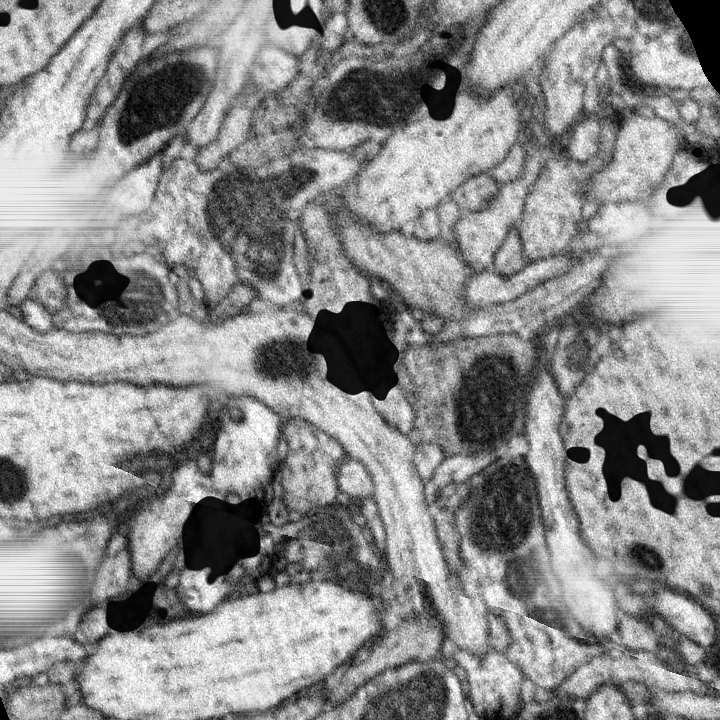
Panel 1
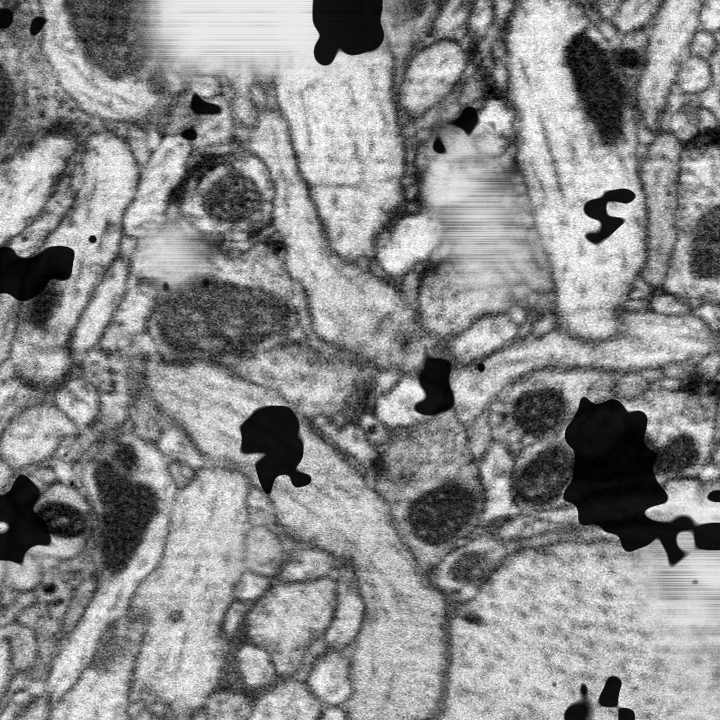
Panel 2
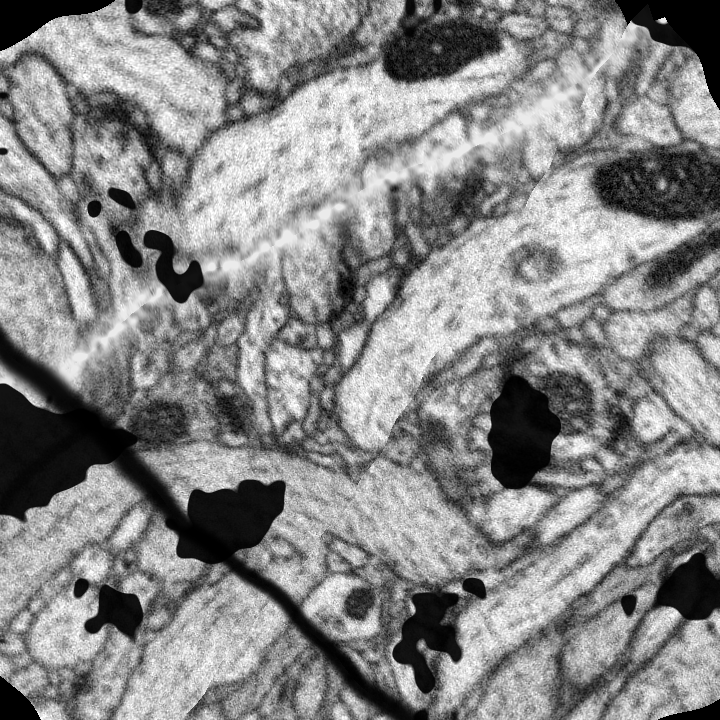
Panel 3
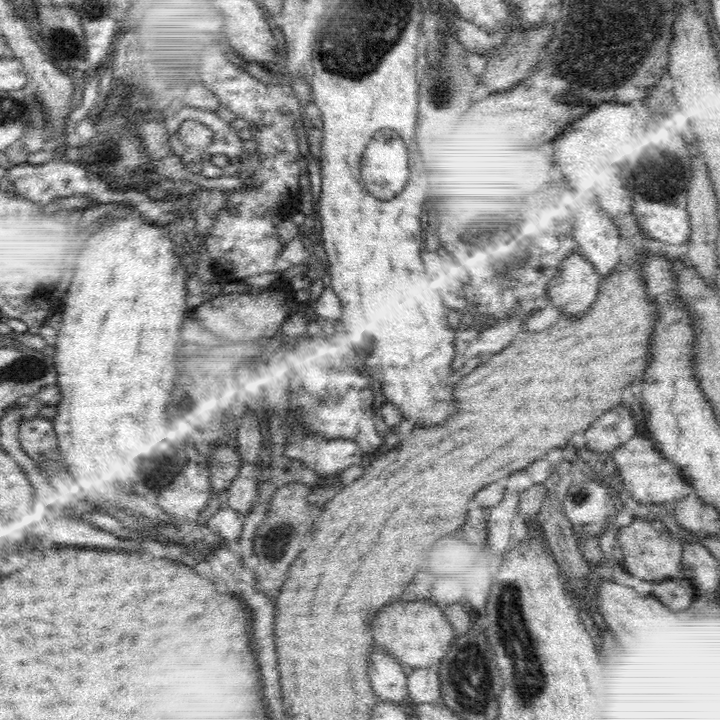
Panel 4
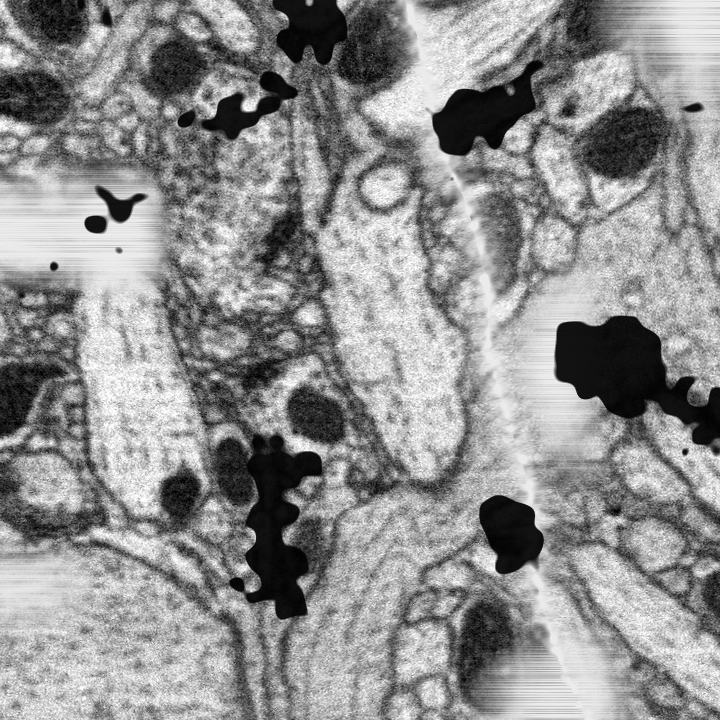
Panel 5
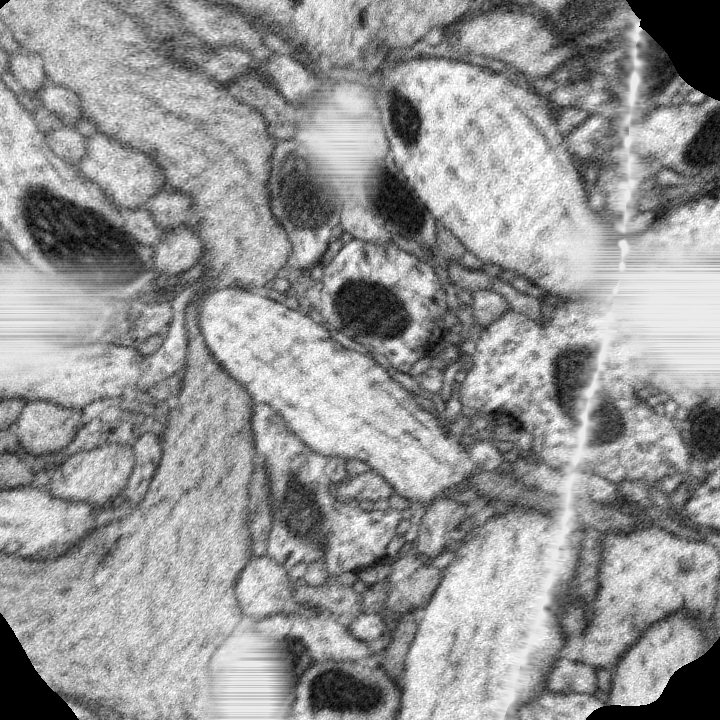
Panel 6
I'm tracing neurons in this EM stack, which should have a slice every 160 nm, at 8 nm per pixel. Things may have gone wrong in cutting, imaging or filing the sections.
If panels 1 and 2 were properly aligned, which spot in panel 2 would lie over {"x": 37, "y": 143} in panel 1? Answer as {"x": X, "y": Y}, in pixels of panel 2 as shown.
{"x": 51, "y": 159}

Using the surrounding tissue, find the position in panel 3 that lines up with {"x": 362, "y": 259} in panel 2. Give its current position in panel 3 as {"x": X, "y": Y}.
{"x": 401, "y": 348}

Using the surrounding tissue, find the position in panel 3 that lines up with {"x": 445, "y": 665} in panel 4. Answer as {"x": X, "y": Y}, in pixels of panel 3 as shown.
{"x": 156, "y": 587}

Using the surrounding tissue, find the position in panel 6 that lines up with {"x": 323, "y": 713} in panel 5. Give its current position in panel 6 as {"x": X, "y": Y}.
{"x": 168, "y": 80}

